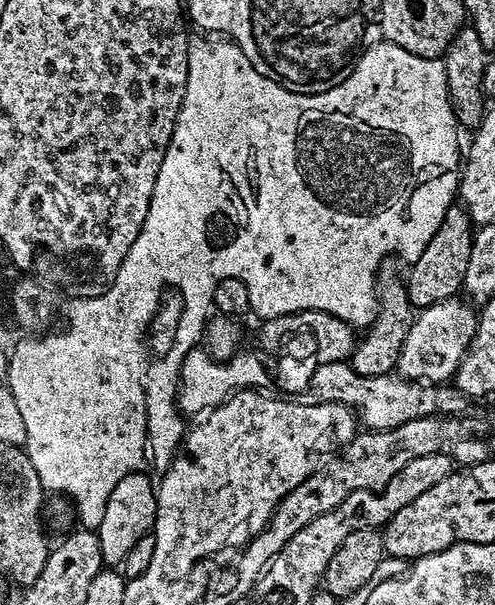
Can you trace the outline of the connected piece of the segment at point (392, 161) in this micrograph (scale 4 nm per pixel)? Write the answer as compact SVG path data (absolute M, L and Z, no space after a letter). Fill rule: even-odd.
M200 34L189 39L186 90L180 103L172 141L166 150L166 158L162 158L158 182L154 182L154 194L150 198L146 222L134 246L130 246L128 251L132 256L156 256L156 260L160 260L160 264L152 264L152 272L144 272L148 280L156 280L156 276L164 280L164 276L168 276L168 280L176 280L176 291L181 297L208 298L218 281L229 276L238 278L246 286L249 309L253 313L256 311L260 318L292 316L300 311L325 311L353 326L360 324L362 328L375 320L380 263L395 252L401 252L407 258L422 254L422 250L426 250L426 242L434 238L434 230L442 226L446 210L453 207L462 171L461 133L448 97L444 61L440 58L422 58L410 50L402 50L402 46L397 44L381 42L363 49L347 75L325 88L328 88L325 92L293 90L278 80L266 78L251 65L250 59L231 39L205 38Z

